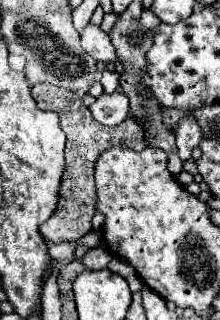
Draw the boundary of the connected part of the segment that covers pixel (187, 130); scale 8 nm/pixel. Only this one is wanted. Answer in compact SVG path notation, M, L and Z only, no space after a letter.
M190 108L188 116L180 118L178 126L176 126L176 146L178 146L180 160L188 160L190 158L190 152L200 142L200 138L202 138L200 126L198 126L196 118L192 116L192 108Z

